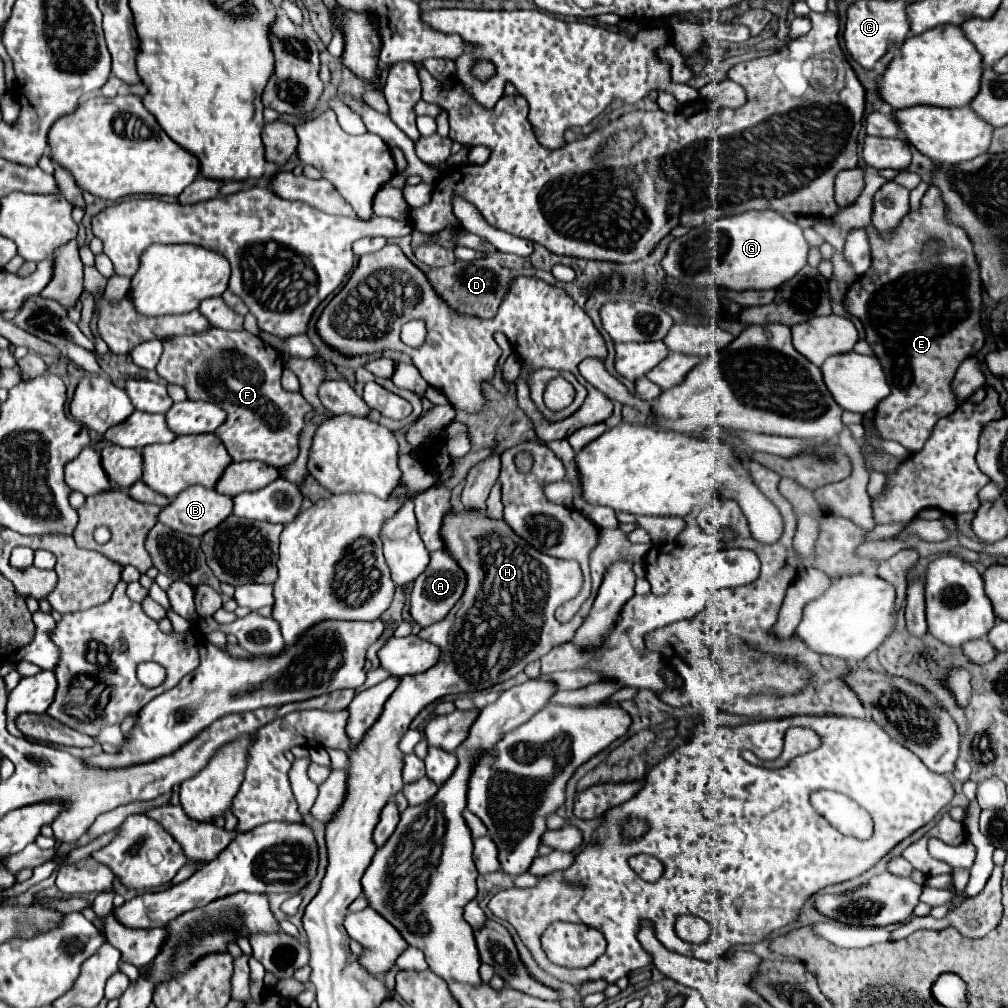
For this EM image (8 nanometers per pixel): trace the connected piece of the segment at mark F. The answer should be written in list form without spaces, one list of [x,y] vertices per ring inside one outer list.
[[[211,328],[195,336],[175,336],[173,340],[163,340],[163,356],[157,364],[157,374],[167,382],[181,384],[191,400],[211,400],[227,412],[225,424],[217,428],[215,436],[225,444],[229,456],[235,462],[259,460],[275,468],[291,464],[299,454],[299,438],[305,428],[305,414],[313,412],[313,406],[301,396],[301,392],[287,392],[281,386],[283,356],[263,342],[259,336],[249,332],[227,332],[221,328]]]

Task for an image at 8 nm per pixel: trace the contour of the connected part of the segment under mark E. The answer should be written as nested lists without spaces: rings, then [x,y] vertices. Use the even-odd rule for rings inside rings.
[[[929,186],[921,200],[921,208],[917,212],[909,212],[893,232],[885,234],[883,240],[875,240],[875,228],[871,224],[865,230],[871,244],[871,268],[851,284],[845,308],[861,320],[867,342],[881,360],[891,386],[891,394],[881,400],[875,412],[875,426],[881,438],[895,440],[911,452],[919,452],[929,440],[937,420],[955,412],[957,402],[951,392],[951,380],[961,362],[977,354],[985,340],[981,330],[983,296],[979,264],[973,258],[973,244],[967,232],[961,226],[949,224],[945,202],[941,202],[941,190],[937,190],[937,186]],[[929,238],[945,242],[947,248],[935,256],[927,256],[923,248]]]

